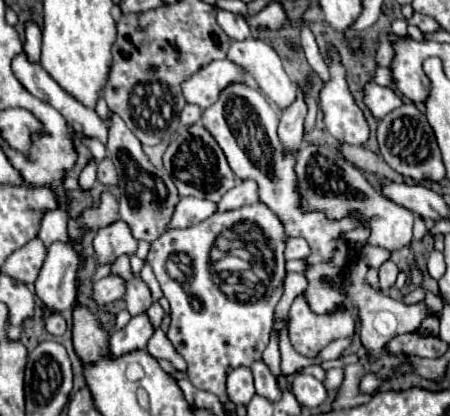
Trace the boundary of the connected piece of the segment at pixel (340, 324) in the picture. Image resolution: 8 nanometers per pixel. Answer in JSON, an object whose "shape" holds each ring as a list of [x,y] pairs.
{"shape":[[[299,294],[289,308],[287,332],[299,354],[315,358],[329,342],[353,336],[355,318],[347,308],[337,308],[329,314],[315,314],[309,308],[305,294]]]}

